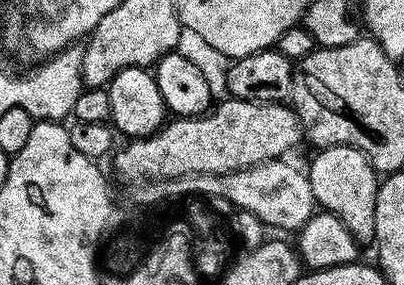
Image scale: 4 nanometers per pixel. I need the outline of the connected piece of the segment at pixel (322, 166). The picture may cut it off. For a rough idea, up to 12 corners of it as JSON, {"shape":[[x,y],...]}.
{"shape":[[326,146],[307,166],[322,211],[373,242],[379,175],[362,150]]}

